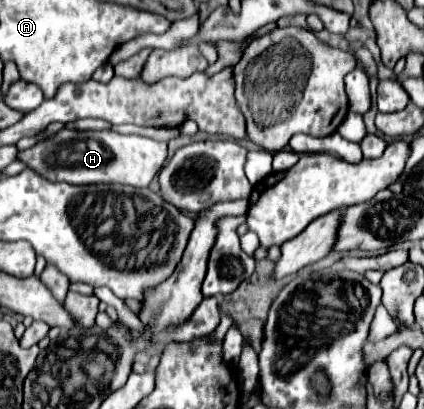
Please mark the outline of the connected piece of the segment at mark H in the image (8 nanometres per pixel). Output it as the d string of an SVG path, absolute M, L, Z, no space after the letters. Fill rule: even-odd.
M65 127L53 139L21 151L19 159L51 181L67 181L71 185L119 183L131 187L149 187L149 183L165 165L167 143L141 135L119 135L113 131L75 131Z

